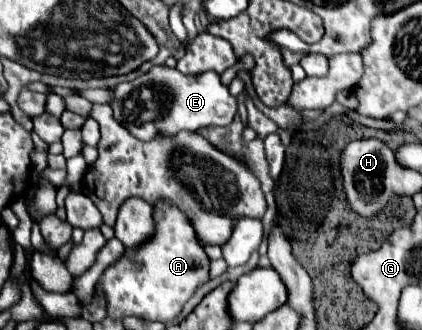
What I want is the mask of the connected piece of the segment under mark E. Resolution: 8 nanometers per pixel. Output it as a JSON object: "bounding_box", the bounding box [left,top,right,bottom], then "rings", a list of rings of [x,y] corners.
{"bounding_box":[111,66,237,142],"rings":[[[151,66],[149,72],[137,76],[133,82],[115,86],[115,100],[111,104],[119,124],[123,124],[135,138],[149,142],[157,136],[175,136],[181,130],[197,130],[203,126],[229,126],[237,114],[237,96],[221,82],[221,74],[207,70],[201,74],[183,74],[169,66]]]}

